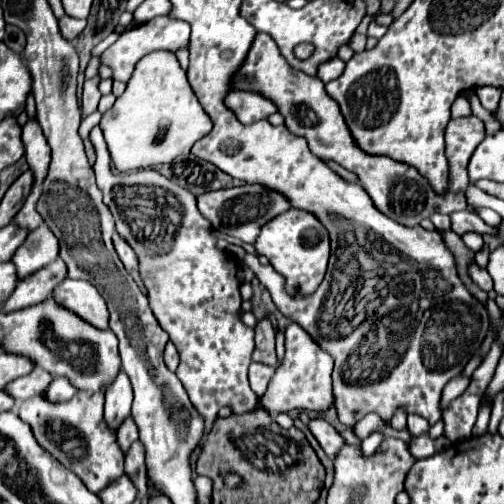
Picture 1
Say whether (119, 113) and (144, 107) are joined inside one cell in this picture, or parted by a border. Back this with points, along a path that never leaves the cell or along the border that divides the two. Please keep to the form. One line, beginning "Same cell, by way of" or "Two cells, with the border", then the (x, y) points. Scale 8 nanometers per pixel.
Same cell, by way of (131, 115)

